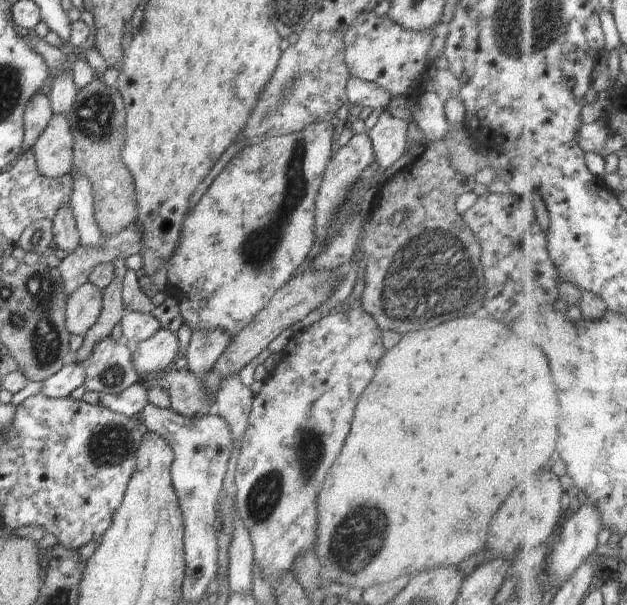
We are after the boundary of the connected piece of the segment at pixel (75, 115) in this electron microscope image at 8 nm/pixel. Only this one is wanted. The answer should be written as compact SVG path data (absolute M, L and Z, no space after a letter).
M92 80L84 89L78 90L76 99L67 118L72 130L73 145L73 169L70 175L84 174L90 180L92 186L93 208L96 223L100 231L106 237L116 235L130 227L137 221L137 195L134 178L123 162L121 151L125 140L125 105L123 97L116 87L108 87L102 80Z

